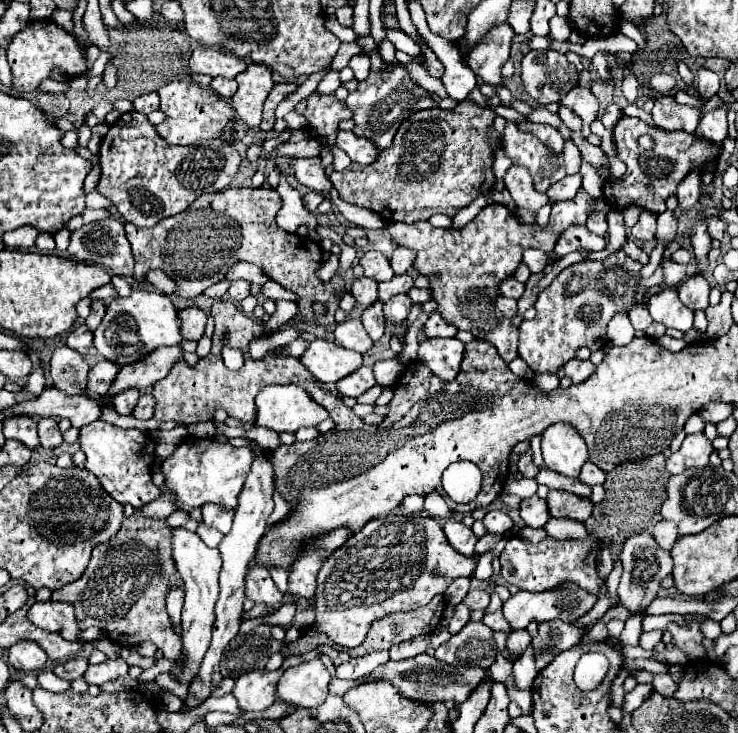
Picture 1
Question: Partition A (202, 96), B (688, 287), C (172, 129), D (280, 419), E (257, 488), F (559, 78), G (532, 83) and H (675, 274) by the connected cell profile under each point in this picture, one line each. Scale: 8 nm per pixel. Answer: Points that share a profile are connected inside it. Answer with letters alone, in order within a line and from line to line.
A C
B
D
E
F G
H

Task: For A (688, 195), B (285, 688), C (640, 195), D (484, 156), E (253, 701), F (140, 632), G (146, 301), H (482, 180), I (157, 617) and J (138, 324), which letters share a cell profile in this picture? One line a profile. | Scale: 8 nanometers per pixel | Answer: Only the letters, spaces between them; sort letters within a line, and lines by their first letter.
A
B
C
D H
E
F I
G J

